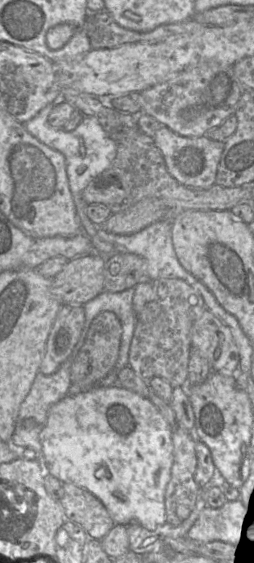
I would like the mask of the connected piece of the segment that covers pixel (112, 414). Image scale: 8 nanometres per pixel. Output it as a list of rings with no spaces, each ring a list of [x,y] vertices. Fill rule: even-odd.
[[[120,386],[95,388],[94,390],[70,397],[66,396],[53,405],[48,412],[47,420],[39,438],[42,444],[42,454],[50,475],[62,483],[70,483],[83,488],[95,496],[106,508],[116,525],[140,525],[148,530],[155,530],[166,524],[165,494],[171,479],[171,469],[174,461],[174,446],[172,440],[173,428],[148,399]]]

